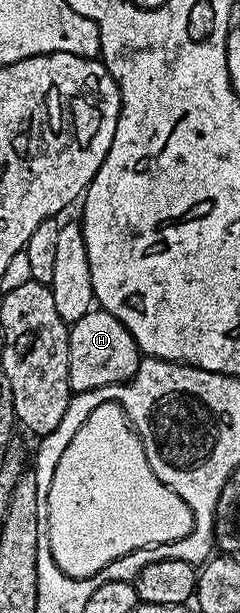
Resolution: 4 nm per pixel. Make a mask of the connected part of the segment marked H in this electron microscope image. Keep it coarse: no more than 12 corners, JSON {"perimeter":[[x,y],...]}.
{"perimeter":[[94,307],[69,330],[74,394],[128,383],[143,354]]}

